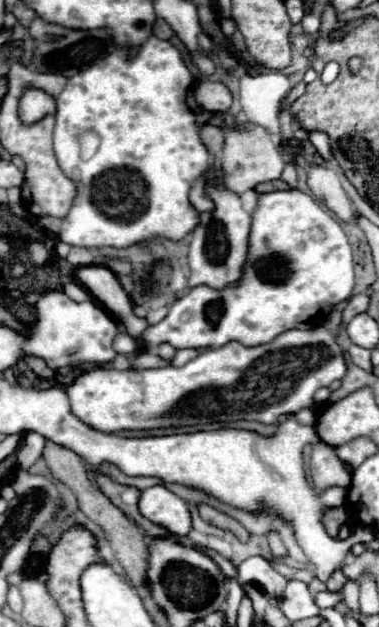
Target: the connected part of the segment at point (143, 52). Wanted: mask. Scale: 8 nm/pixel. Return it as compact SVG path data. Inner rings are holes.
M151 35L135 55L121 47L87 71L73 75L57 97L55 113L55 155L63 173L77 187L77 197L69 215L63 219L59 241L87 249L125 249L159 237L181 241L189 235L199 225L199 213L189 201L189 189L213 161L199 135L211 117L213 113L203 109L195 99L195 81L181 53L171 41L155 35ZM83 131L95 131L101 137L99 149L91 157L81 157L77 135Z

